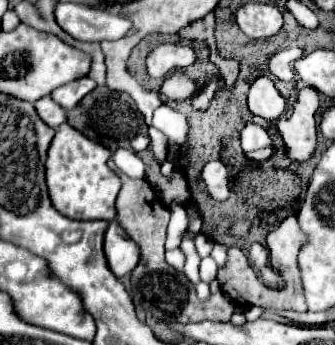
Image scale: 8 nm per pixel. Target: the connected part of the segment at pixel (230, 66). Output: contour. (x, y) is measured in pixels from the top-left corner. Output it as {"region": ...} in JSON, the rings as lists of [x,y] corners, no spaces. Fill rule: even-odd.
{"region":[[[212,51],[210,53],[210,61],[216,65],[216,69],[220,71],[220,77],[224,79],[224,83],[230,87],[234,85],[236,77],[238,77],[238,67],[240,63],[236,59],[226,59],[226,57],[220,57],[218,51]]]}

